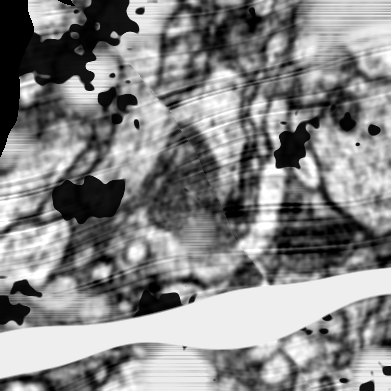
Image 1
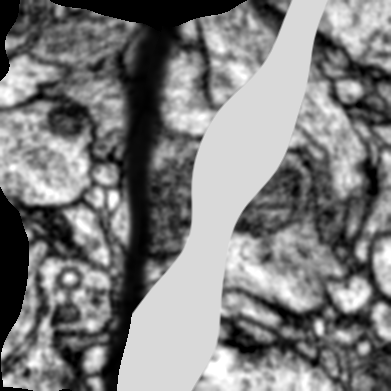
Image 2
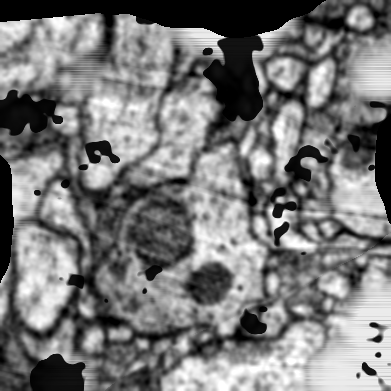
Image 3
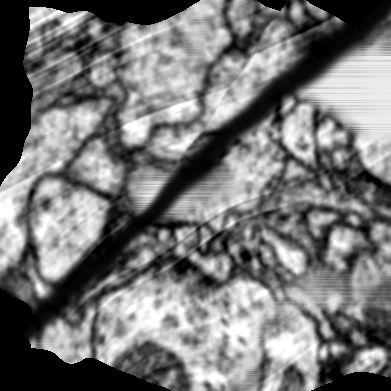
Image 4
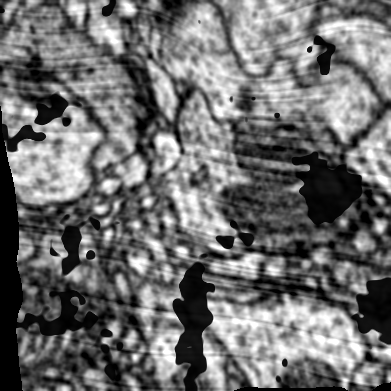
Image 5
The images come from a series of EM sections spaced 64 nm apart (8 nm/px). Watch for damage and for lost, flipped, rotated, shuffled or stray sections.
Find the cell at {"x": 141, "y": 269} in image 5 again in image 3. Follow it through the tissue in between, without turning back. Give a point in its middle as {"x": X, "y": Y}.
{"x": 334, "y": 283}

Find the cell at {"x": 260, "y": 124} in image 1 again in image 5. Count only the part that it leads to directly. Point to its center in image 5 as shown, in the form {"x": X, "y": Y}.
{"x": 166, "y": 101}

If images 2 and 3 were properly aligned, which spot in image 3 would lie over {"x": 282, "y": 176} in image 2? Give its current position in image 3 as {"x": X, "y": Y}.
{"x": 162, "y": 206}

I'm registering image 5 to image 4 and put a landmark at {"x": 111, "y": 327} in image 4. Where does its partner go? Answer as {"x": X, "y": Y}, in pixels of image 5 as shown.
{"x": 340, "y": 338}

